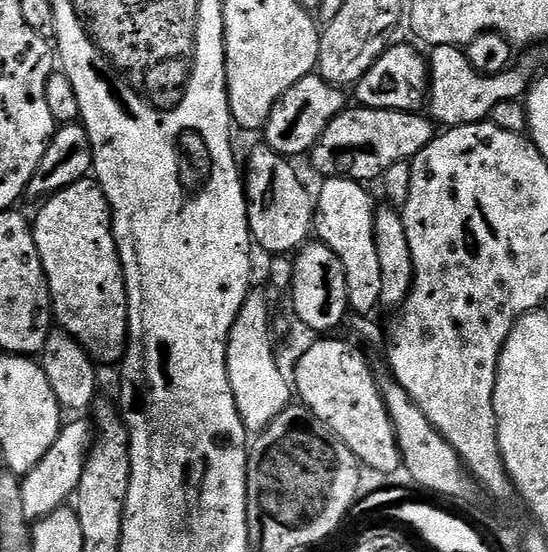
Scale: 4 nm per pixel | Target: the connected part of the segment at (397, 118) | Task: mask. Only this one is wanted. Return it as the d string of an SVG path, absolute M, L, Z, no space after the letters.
M357 105L356 110L345 108L322 132L322 136L313 144L310 159L321 170L321 175L338 178L353 178L356 182L372 184L372 181L383 179L386 168L399 162L406 162L415 158L422 148L426 148L436 139L438 126L431 117L411 110L371 110L368 106Z

